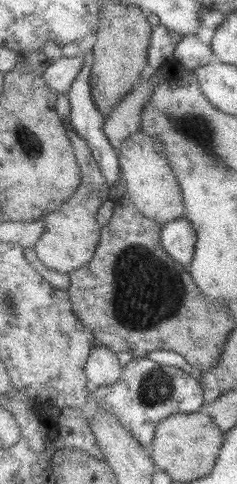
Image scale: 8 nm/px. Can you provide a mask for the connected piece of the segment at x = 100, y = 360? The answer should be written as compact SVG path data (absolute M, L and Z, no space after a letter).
M100 346L92 347L86 358L84 372L87 382L92 388L96 388L116 383L121 376L121 369L117 354L105 346Z

